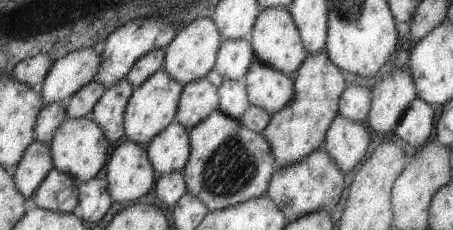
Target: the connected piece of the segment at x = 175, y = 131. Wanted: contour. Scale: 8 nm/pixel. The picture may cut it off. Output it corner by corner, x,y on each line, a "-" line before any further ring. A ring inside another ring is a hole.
174,121
146,146
146,150
158,175
182,171
191,154
189,130

